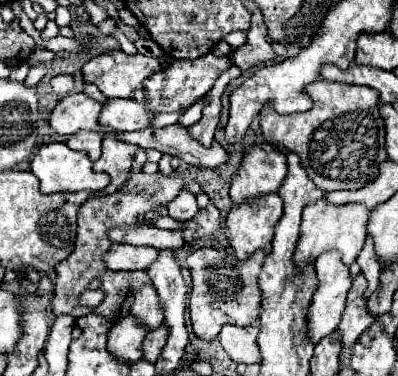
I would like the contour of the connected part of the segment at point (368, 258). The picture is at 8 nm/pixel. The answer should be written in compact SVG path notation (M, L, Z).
M371 238L365 240L365 246L361 250L361 254L357 256L357 264L361 268L361 274L367 278L367 292L363 294L365 298L369 298L377 288L379 288L379 274L381 274L381 266L375 260L375 252L373 252L373 242Z

